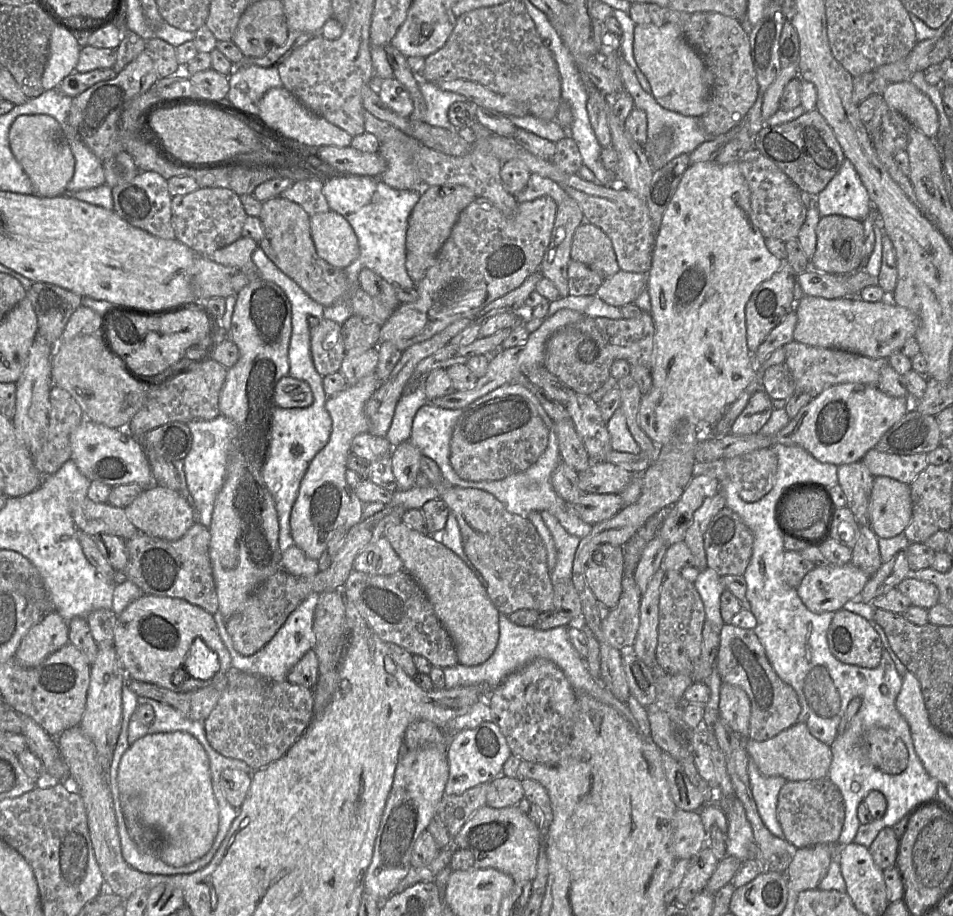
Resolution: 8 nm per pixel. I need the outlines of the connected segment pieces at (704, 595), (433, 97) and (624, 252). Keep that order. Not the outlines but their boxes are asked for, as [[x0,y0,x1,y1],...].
[[694,568,726,634],[420,81,469,131],[489,134,656,274]]

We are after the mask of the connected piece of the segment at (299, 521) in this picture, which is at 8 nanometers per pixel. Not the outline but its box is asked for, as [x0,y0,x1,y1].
[290,372,378,561]

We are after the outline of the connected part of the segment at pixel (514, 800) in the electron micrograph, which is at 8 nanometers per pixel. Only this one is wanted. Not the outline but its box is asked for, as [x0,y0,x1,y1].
[486,775,524,808]

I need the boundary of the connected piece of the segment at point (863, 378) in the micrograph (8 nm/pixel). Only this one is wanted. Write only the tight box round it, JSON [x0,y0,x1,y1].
[783,341,889,399]

